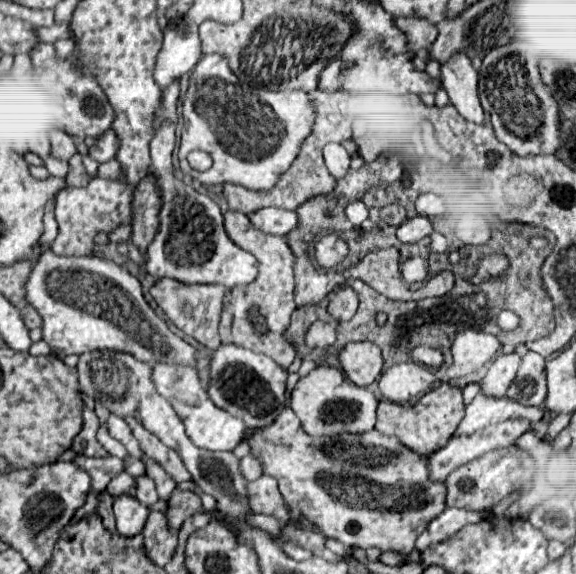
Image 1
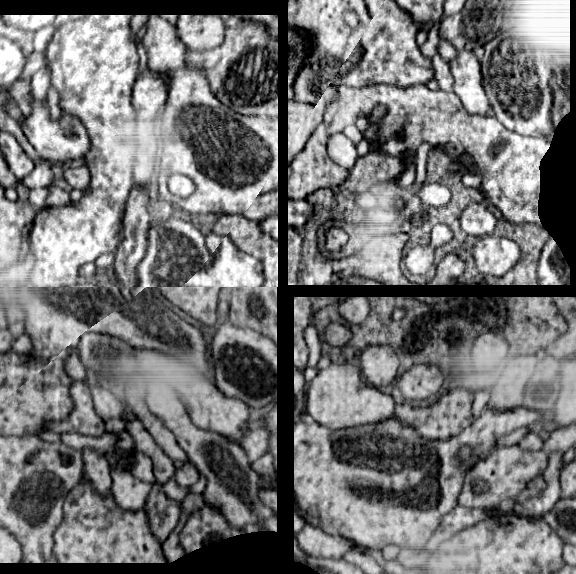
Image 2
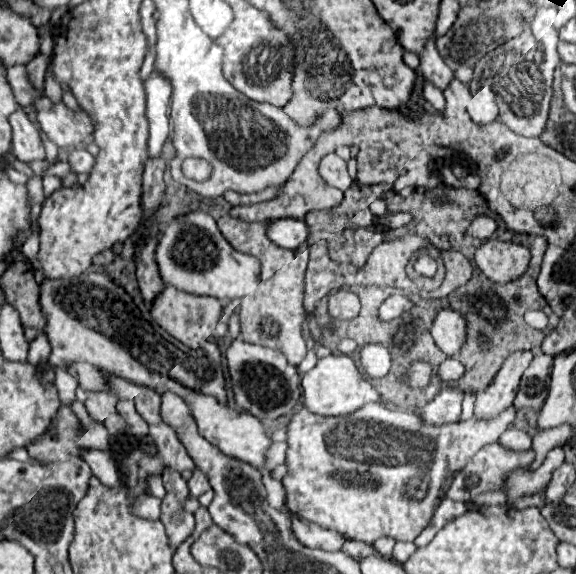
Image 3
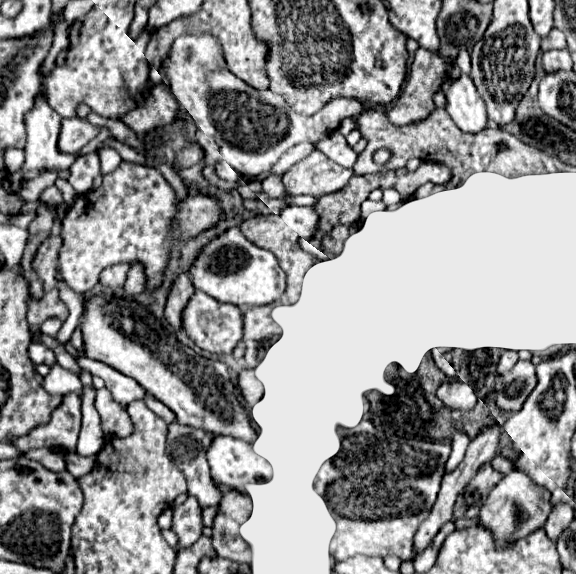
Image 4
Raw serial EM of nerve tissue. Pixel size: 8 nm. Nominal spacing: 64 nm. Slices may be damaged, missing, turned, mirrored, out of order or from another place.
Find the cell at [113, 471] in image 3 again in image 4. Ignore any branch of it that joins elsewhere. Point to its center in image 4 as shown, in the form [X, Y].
[77, 466]

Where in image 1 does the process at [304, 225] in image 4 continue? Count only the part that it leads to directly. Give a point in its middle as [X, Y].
[277, 222]

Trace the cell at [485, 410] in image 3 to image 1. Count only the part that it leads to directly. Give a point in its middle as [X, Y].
[503, 370]

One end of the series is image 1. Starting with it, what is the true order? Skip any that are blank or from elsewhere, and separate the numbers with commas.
1, 2, 3, 4

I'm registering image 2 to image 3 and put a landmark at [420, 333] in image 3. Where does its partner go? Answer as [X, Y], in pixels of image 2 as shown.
[427, 340]

